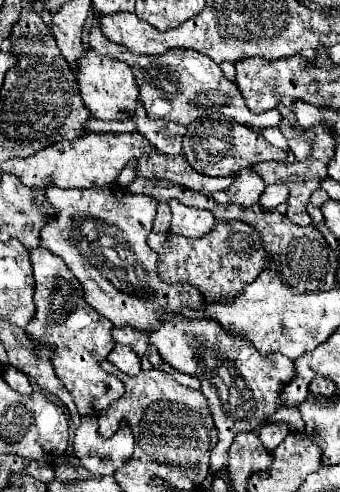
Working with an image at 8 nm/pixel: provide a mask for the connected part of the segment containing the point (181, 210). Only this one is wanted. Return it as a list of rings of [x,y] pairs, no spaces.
[[[170,200],[170,212],[172,212],[172,222],[170,222],[170,232],[174,234],[182,234],[188,238],[200,238],[206,232],[212,230],[214,226],[214,216],[210,214],[210,210],[200,210],[200,208],[192,208],[186,206],[182,202]]]

